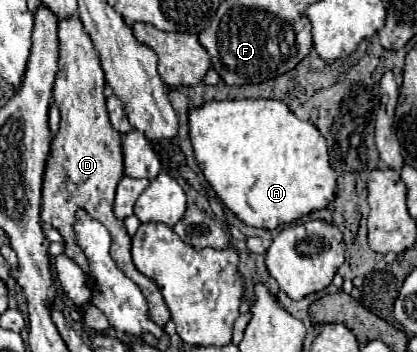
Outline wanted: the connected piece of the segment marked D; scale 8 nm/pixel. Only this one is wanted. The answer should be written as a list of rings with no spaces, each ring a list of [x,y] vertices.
[[[77,16],[59,20],[59,72],[53,88],[53,102],[61,112],[61,126],[51,142],[51,156],[47,160],[47,170],[43,178],[43,206],[41,222],[51,224],[65,238],[65,254],[73,258],[89,276],[89,264],[81,248],[73,238],[75,212],[85,208],[95,220],[99,220],[111,234],[111,256],[117,266],[143,290],[149,302],[149,316],[153,322],[163,326],[169,320],[169,308],[153,280],[143,276],[131,260],[131,238],[119,218],[115,218],[111,208],[111,198],[115,188],[123,178],[123,154],[121,154],[121,134],[113,130],[109,114],[105,108],[105,76],[99,64],[99,56],[91,44],[91,38],[83,30]]]

